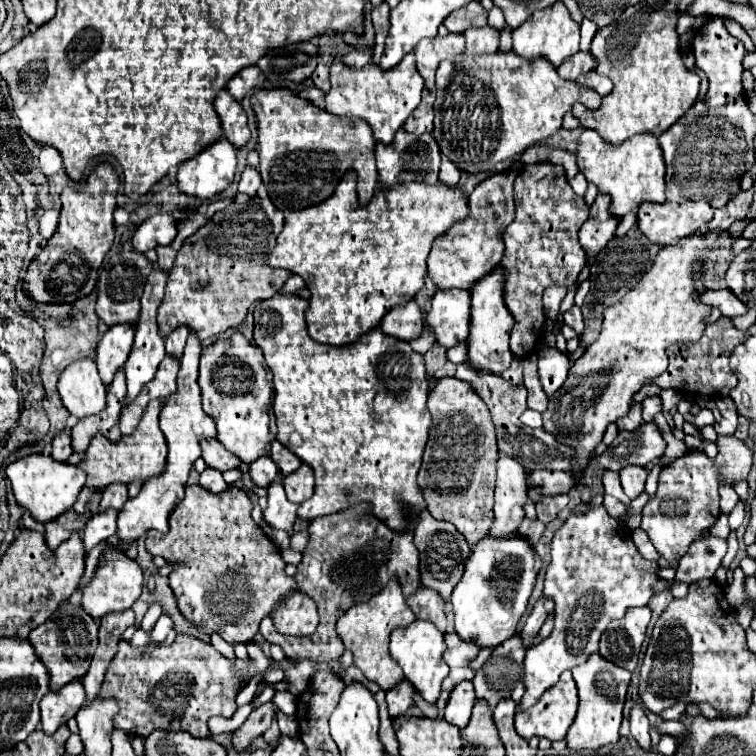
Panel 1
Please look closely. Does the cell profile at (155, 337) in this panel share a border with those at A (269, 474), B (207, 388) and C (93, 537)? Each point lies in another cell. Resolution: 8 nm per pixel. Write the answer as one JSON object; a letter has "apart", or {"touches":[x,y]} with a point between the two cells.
{"A":"apart","B":"apart","C":"apart"}

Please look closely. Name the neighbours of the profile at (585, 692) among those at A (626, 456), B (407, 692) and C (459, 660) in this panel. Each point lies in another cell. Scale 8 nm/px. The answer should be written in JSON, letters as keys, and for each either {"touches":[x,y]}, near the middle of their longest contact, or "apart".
{"A":"apart","B":"apart","C":"apart"}

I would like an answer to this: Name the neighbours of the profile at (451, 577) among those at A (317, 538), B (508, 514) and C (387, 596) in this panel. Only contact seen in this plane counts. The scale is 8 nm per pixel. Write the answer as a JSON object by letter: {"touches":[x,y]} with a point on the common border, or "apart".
{"A":{"touches":[417,551]},"B":"apart","C":"apart"}

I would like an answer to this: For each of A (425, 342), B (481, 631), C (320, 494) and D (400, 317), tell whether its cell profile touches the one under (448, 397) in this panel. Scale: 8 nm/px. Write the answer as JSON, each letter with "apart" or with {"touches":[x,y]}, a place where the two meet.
{"A":"apart","B":{"touches":[479,540]},"C":{"touches":[423,449]},"D":"apart"}

